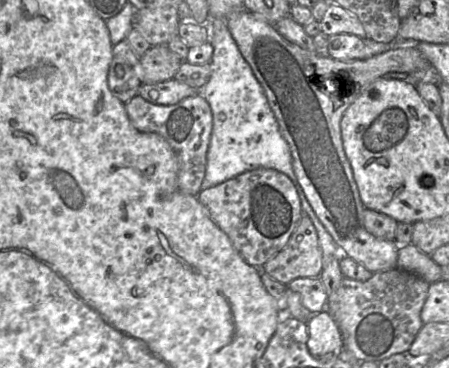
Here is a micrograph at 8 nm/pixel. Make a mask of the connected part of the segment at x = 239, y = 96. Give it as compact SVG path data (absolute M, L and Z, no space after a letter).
M210 18L205 25L208 29L208 42L213 46L213 55L209 63L211 75L203 88L198 91L211 108L212 132L202 189L212 188L257 168L274 169L284 173L296 187L303 214L311 219L317 231L323 257L334 256L341 260L344 257L343 252L310 206L293 170L290 148L281 136L263 89L240 53L227 28L226 21Z

